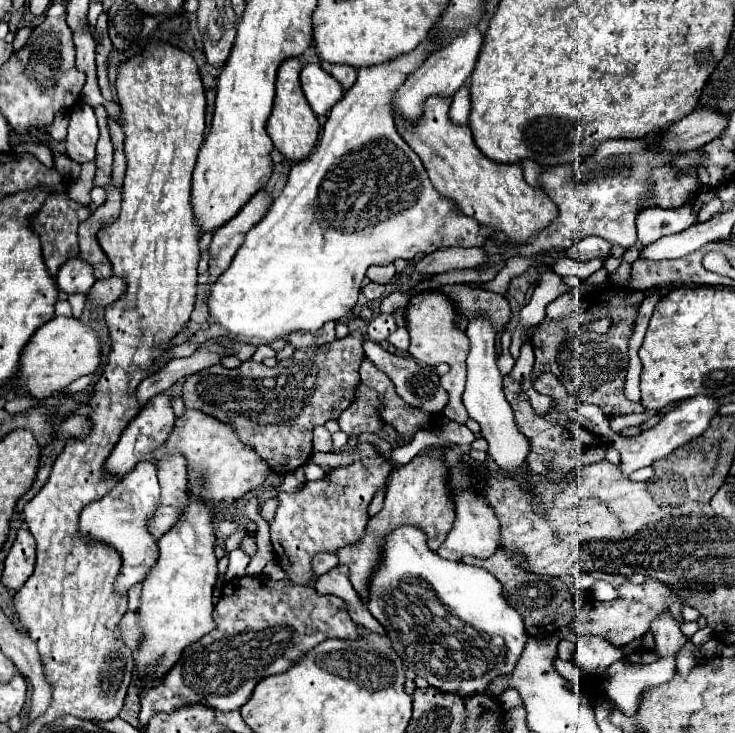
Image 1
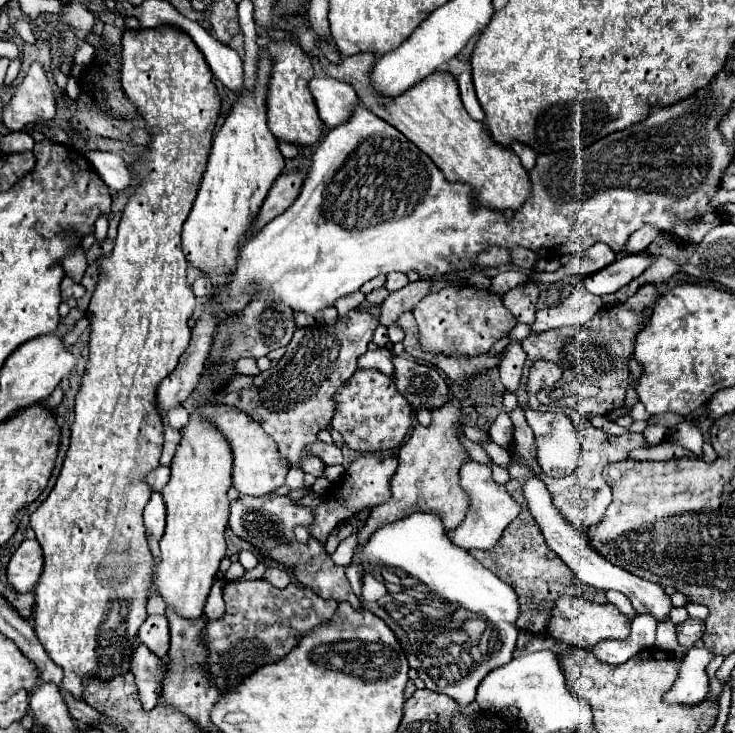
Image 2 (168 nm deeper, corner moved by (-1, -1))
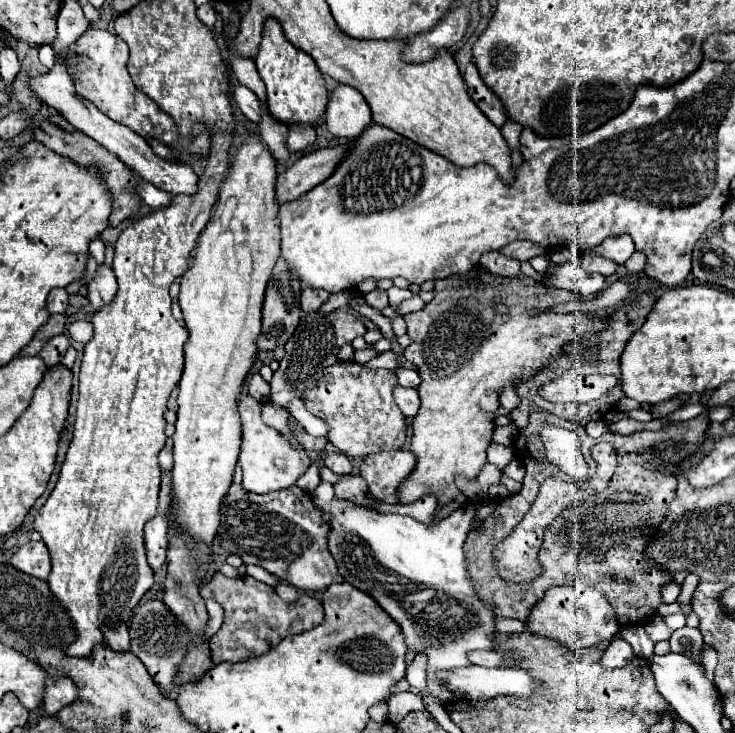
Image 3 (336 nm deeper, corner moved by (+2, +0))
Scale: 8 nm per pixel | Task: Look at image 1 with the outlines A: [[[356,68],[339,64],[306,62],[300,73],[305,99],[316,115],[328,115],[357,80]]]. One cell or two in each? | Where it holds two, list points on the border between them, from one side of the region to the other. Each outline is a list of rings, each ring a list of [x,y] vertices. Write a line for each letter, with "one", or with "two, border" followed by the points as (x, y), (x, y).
A: two, border (320, 63), (338, 83), (343, 93)

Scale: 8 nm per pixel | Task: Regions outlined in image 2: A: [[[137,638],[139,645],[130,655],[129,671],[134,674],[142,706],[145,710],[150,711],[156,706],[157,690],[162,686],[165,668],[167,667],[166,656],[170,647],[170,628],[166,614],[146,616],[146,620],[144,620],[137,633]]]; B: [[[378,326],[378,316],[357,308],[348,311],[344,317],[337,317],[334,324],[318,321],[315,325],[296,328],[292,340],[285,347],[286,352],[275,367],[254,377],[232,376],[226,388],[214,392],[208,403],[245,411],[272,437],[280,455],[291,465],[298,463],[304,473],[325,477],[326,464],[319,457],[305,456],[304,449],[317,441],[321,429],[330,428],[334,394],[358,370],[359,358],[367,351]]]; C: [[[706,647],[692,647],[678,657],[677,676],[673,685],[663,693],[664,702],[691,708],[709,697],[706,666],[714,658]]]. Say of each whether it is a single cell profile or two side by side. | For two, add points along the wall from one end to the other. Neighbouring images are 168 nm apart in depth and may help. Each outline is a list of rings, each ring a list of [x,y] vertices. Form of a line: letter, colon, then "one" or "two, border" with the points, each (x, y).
A: two, border (139, 642), (145, 644), (156, 655), (165, 657)
B: one
C: one

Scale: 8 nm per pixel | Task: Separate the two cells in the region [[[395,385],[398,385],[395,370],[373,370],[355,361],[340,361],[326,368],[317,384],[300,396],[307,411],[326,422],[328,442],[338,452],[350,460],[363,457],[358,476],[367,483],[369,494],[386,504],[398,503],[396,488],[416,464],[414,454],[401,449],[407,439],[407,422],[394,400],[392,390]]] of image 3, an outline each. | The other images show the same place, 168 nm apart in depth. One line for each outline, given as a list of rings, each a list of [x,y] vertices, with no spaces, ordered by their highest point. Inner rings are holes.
[[[340,361],[326,368],[324,376],[318,379],[317,384],[300,398],[307,411],[326,422],[329,427],[328,442],[351,460],[356,457],[364,458],[364,456],[381,451],[400,450],[406,442],[407,422],[405,415],[394,400],[392,390],[395,385],[398,385],[395,370],[373,370],[364,368],[364,365],[357,364],[355,361]]]
[[[410,450],[381,451],[364,456],[360,463],[358,476],[365,480],[368,492],[373,498],[386,504],[398,503],[396,488],[411,474],[415,464],[416,458]]]

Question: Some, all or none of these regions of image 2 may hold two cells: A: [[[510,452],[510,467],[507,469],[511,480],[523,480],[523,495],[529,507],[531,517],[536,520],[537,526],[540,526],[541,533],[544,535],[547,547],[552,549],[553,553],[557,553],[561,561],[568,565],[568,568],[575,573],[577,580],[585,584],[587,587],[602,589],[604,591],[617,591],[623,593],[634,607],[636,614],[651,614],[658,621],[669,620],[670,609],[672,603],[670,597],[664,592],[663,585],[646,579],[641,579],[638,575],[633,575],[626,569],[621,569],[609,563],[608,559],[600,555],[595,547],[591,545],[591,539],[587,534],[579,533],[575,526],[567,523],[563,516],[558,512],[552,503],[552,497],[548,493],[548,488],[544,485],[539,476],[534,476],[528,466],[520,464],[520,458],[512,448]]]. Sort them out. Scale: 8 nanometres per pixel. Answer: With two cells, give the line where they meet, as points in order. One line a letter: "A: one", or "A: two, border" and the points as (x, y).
A: one

